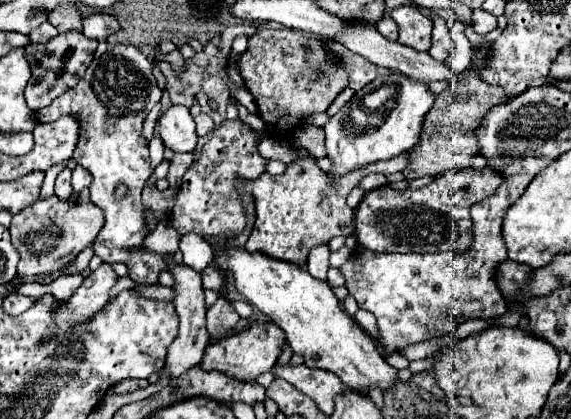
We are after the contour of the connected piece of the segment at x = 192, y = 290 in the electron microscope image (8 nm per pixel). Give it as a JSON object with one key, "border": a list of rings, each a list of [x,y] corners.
{"border":[[[165,256],[169,262],[169,272],[175,276],[175,310],[179,314],[179,334],[169,346],[169,354],[165,356],[165,366],[161,372],[167,372],[169,378],[179,378],[185,374],[185,370],[197,366],[201,362],[201,356],[205,352],[205,346],[209,344],[209,332],[205,328],[205,304],[203,304],[203,286],[201,286],[201,274],[195,272],[189,266],[179,266],[173,262],[173,256]]]}

